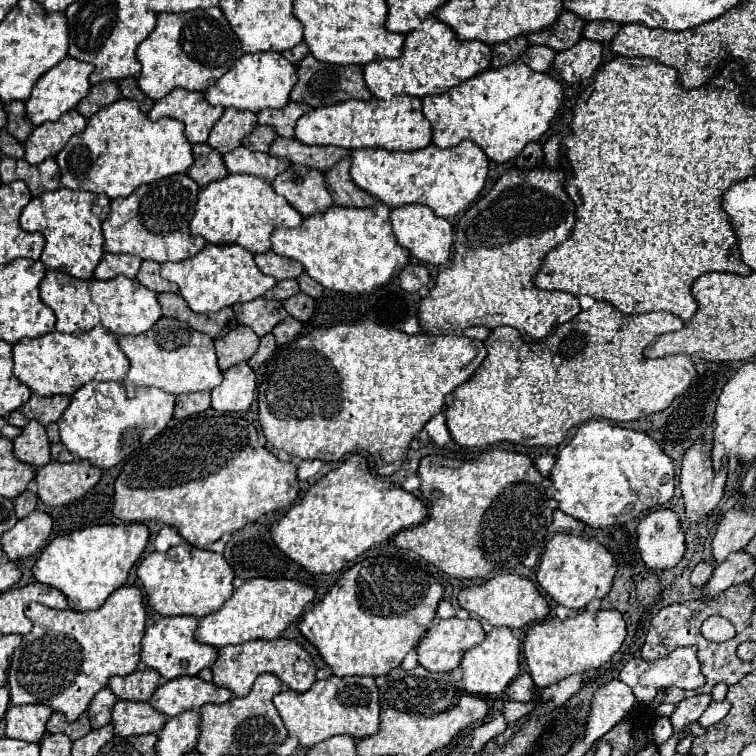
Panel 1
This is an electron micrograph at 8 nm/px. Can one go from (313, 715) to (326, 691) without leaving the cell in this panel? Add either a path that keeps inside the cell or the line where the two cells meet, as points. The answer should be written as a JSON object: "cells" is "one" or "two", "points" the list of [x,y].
{"cells":"one","points":[[314,711]]}

